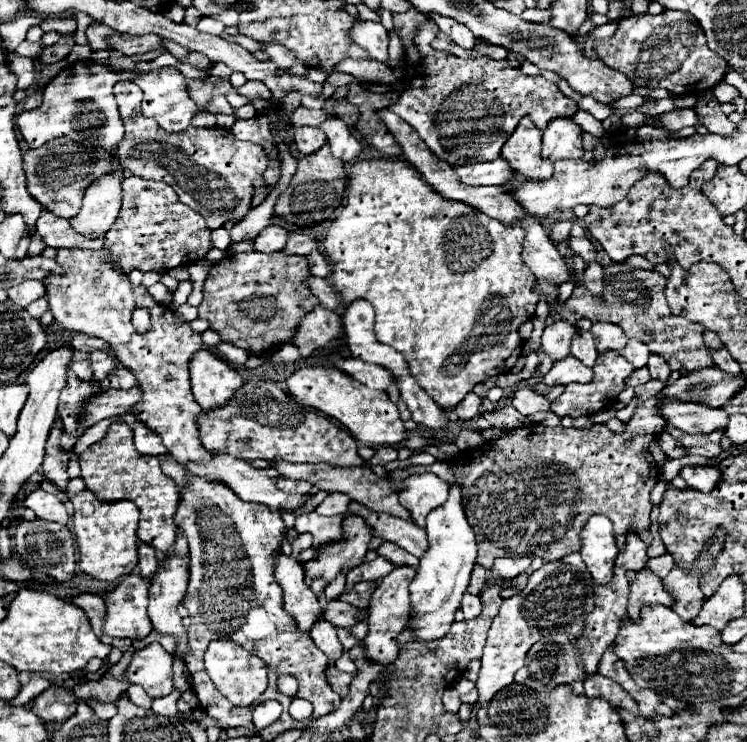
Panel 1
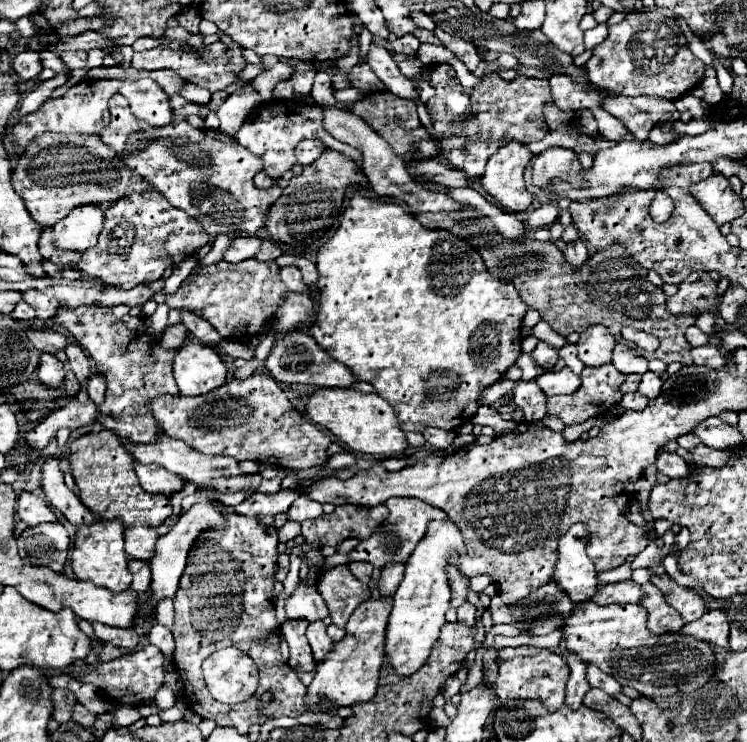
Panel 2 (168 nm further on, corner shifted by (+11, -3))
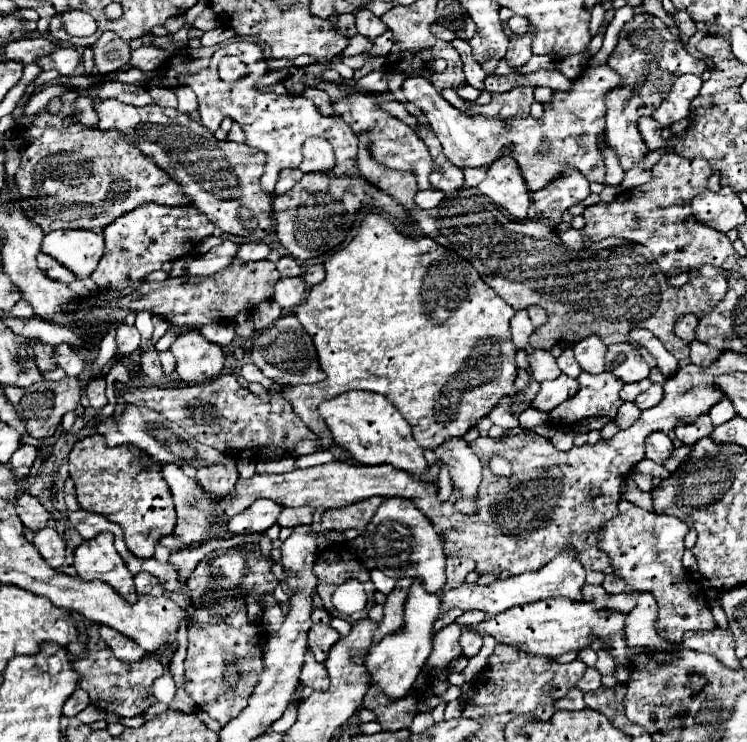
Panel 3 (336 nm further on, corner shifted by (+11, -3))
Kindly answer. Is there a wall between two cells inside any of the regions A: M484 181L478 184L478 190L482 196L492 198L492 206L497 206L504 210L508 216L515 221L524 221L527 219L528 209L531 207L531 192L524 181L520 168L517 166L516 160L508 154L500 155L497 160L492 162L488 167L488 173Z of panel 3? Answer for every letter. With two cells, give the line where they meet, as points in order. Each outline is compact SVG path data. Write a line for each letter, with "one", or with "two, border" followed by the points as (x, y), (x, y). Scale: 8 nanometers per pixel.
A: one

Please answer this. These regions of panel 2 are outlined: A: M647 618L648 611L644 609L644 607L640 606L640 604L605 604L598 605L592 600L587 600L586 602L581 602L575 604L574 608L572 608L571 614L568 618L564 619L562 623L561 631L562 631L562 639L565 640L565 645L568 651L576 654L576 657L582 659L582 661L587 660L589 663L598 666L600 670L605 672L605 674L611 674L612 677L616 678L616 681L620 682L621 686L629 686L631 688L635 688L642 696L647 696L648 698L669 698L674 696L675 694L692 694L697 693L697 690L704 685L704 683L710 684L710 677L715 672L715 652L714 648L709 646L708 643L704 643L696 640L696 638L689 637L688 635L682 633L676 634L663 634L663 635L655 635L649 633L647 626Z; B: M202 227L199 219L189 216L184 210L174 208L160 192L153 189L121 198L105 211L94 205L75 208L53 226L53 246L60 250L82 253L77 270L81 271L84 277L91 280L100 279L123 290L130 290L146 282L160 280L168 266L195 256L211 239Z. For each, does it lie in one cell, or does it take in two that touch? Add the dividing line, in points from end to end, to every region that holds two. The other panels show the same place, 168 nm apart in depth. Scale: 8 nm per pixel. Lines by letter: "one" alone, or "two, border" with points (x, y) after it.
A: one
B: two, border (103, 211), (102, 226), (97, 243), (82, 253)

